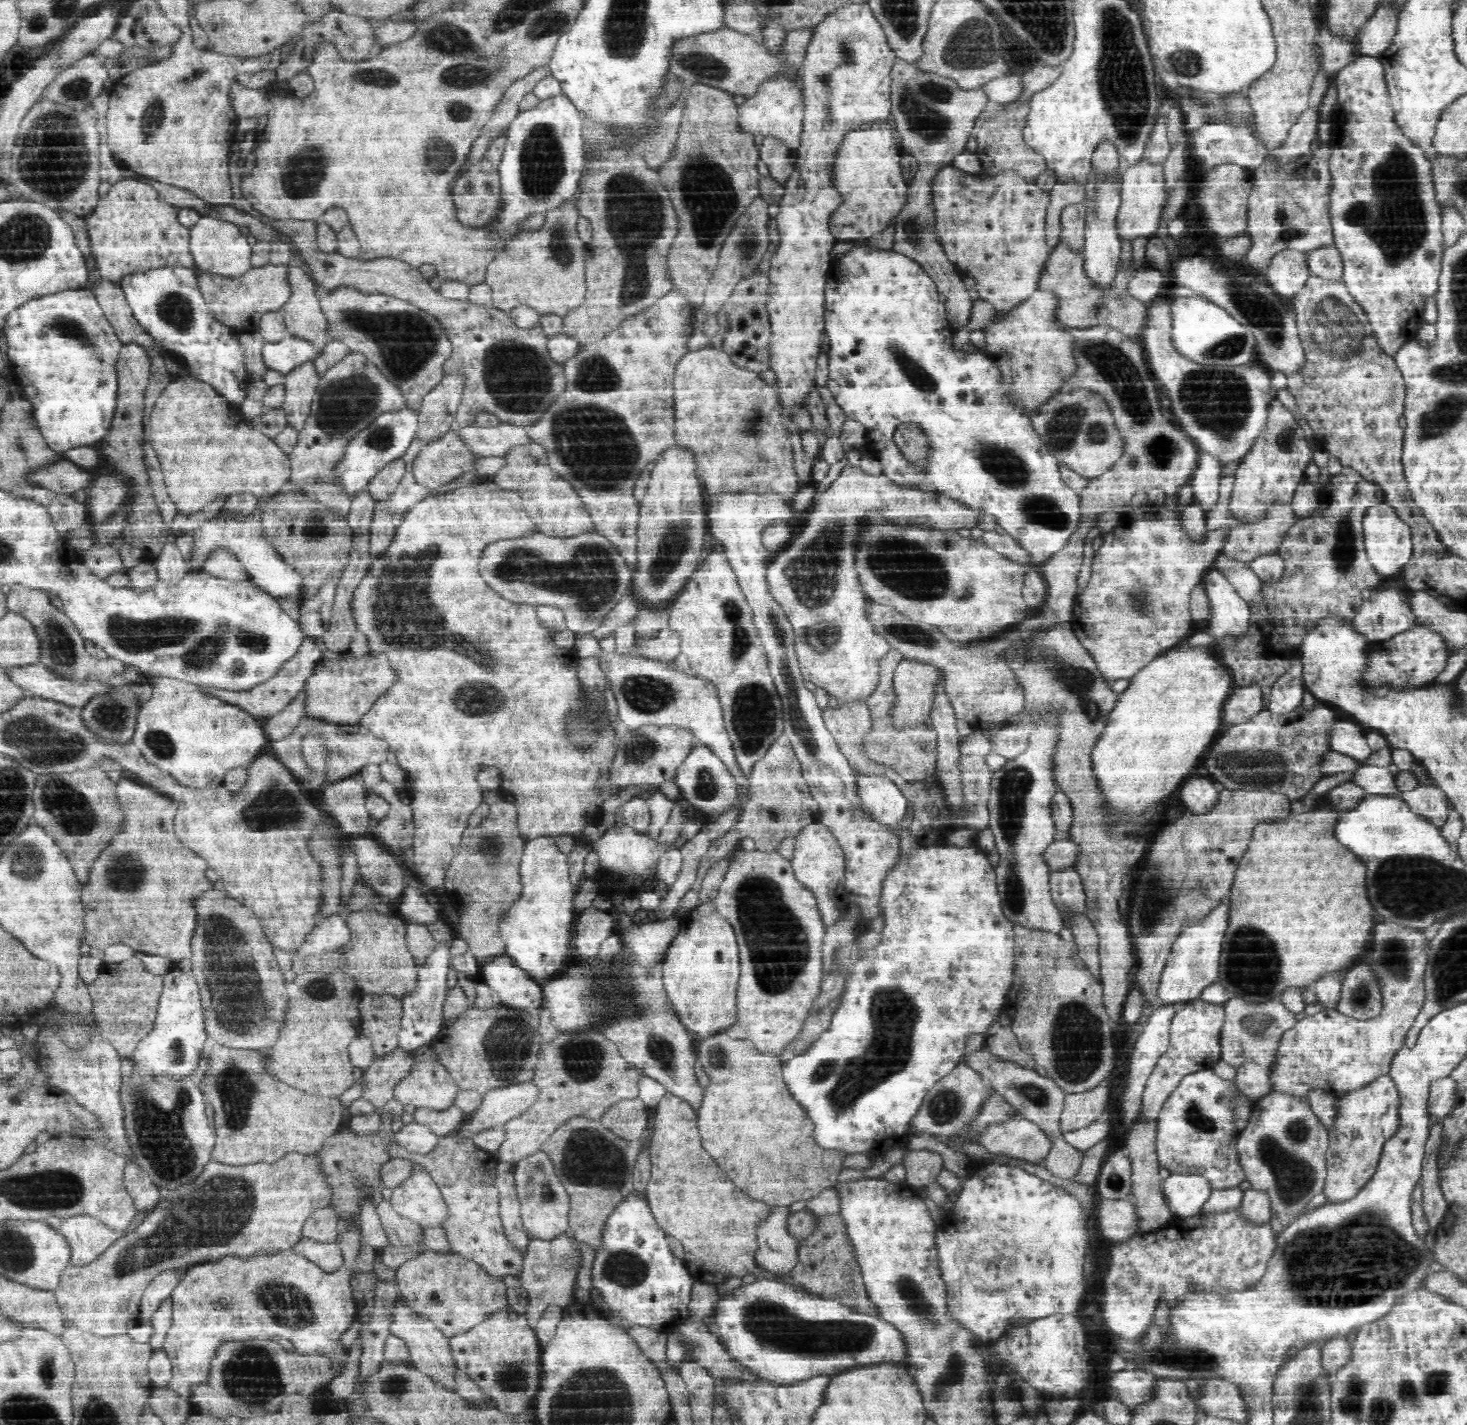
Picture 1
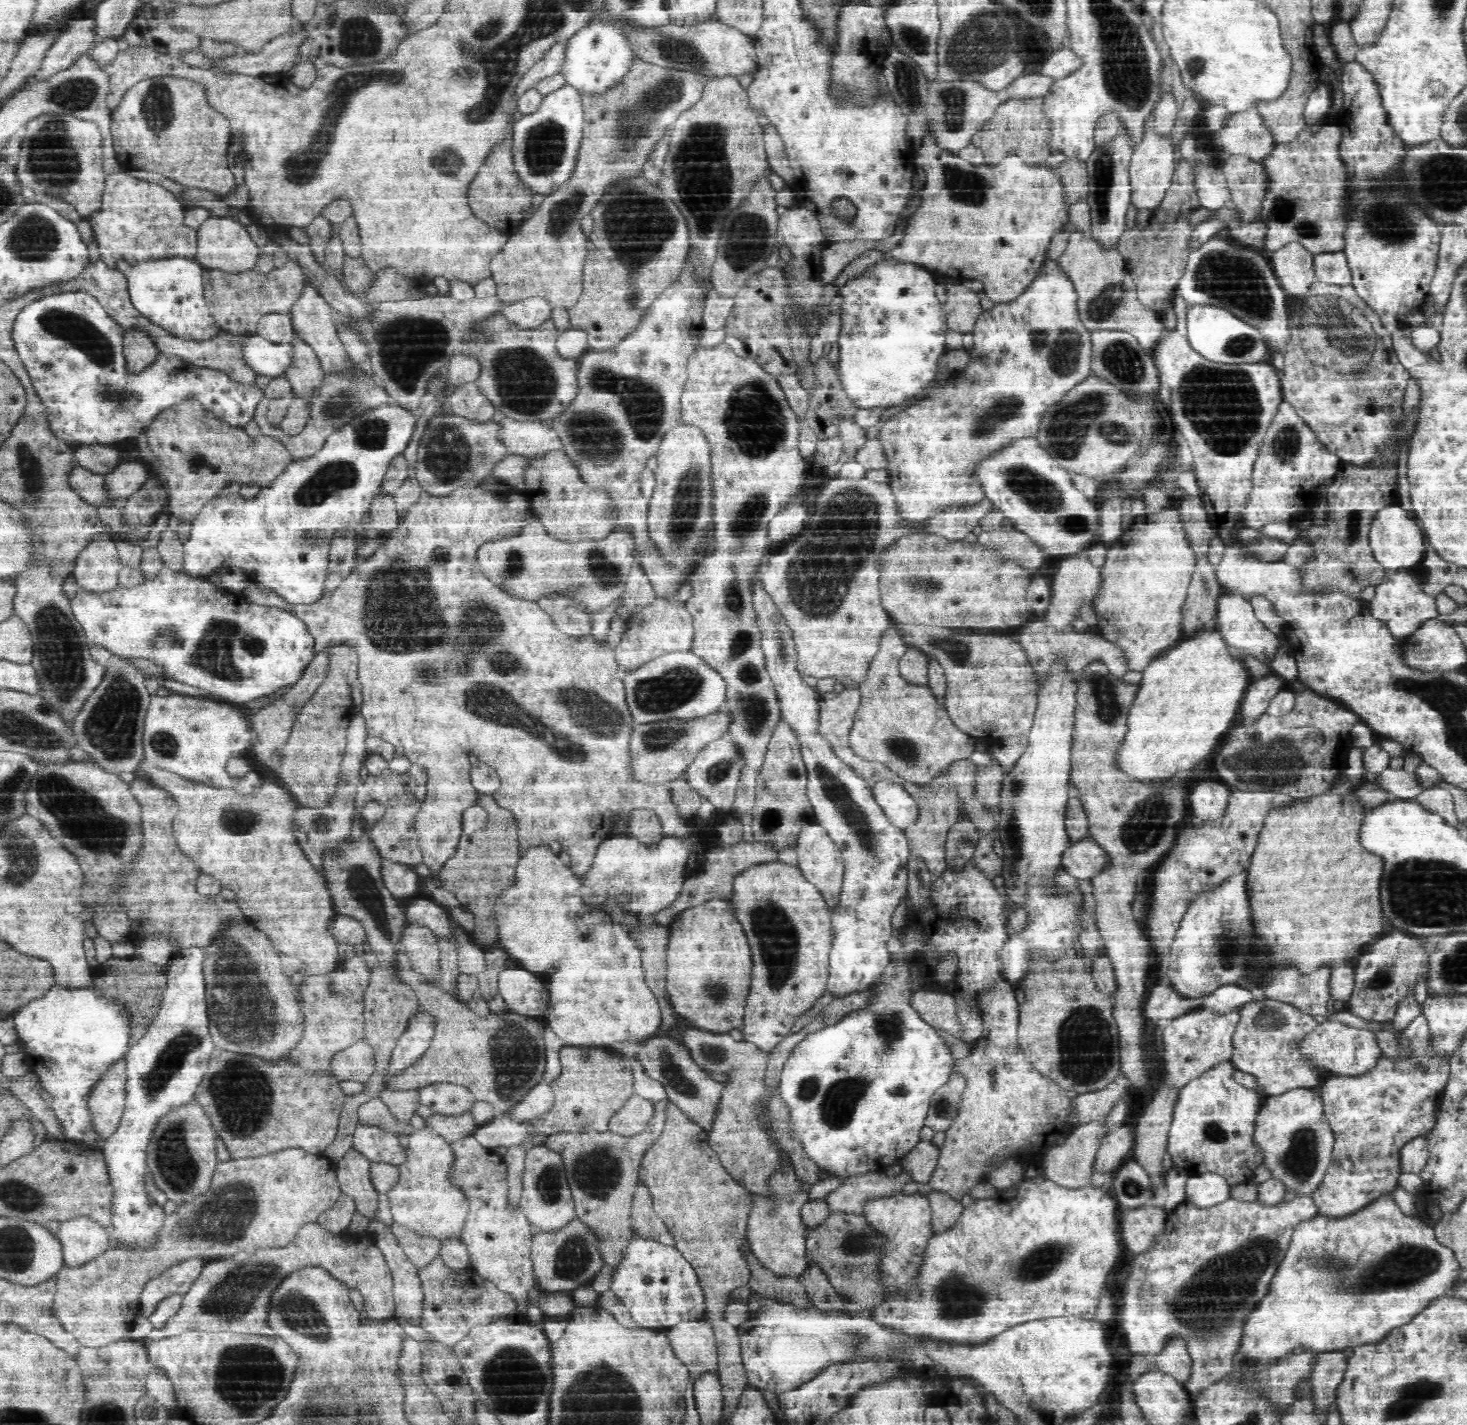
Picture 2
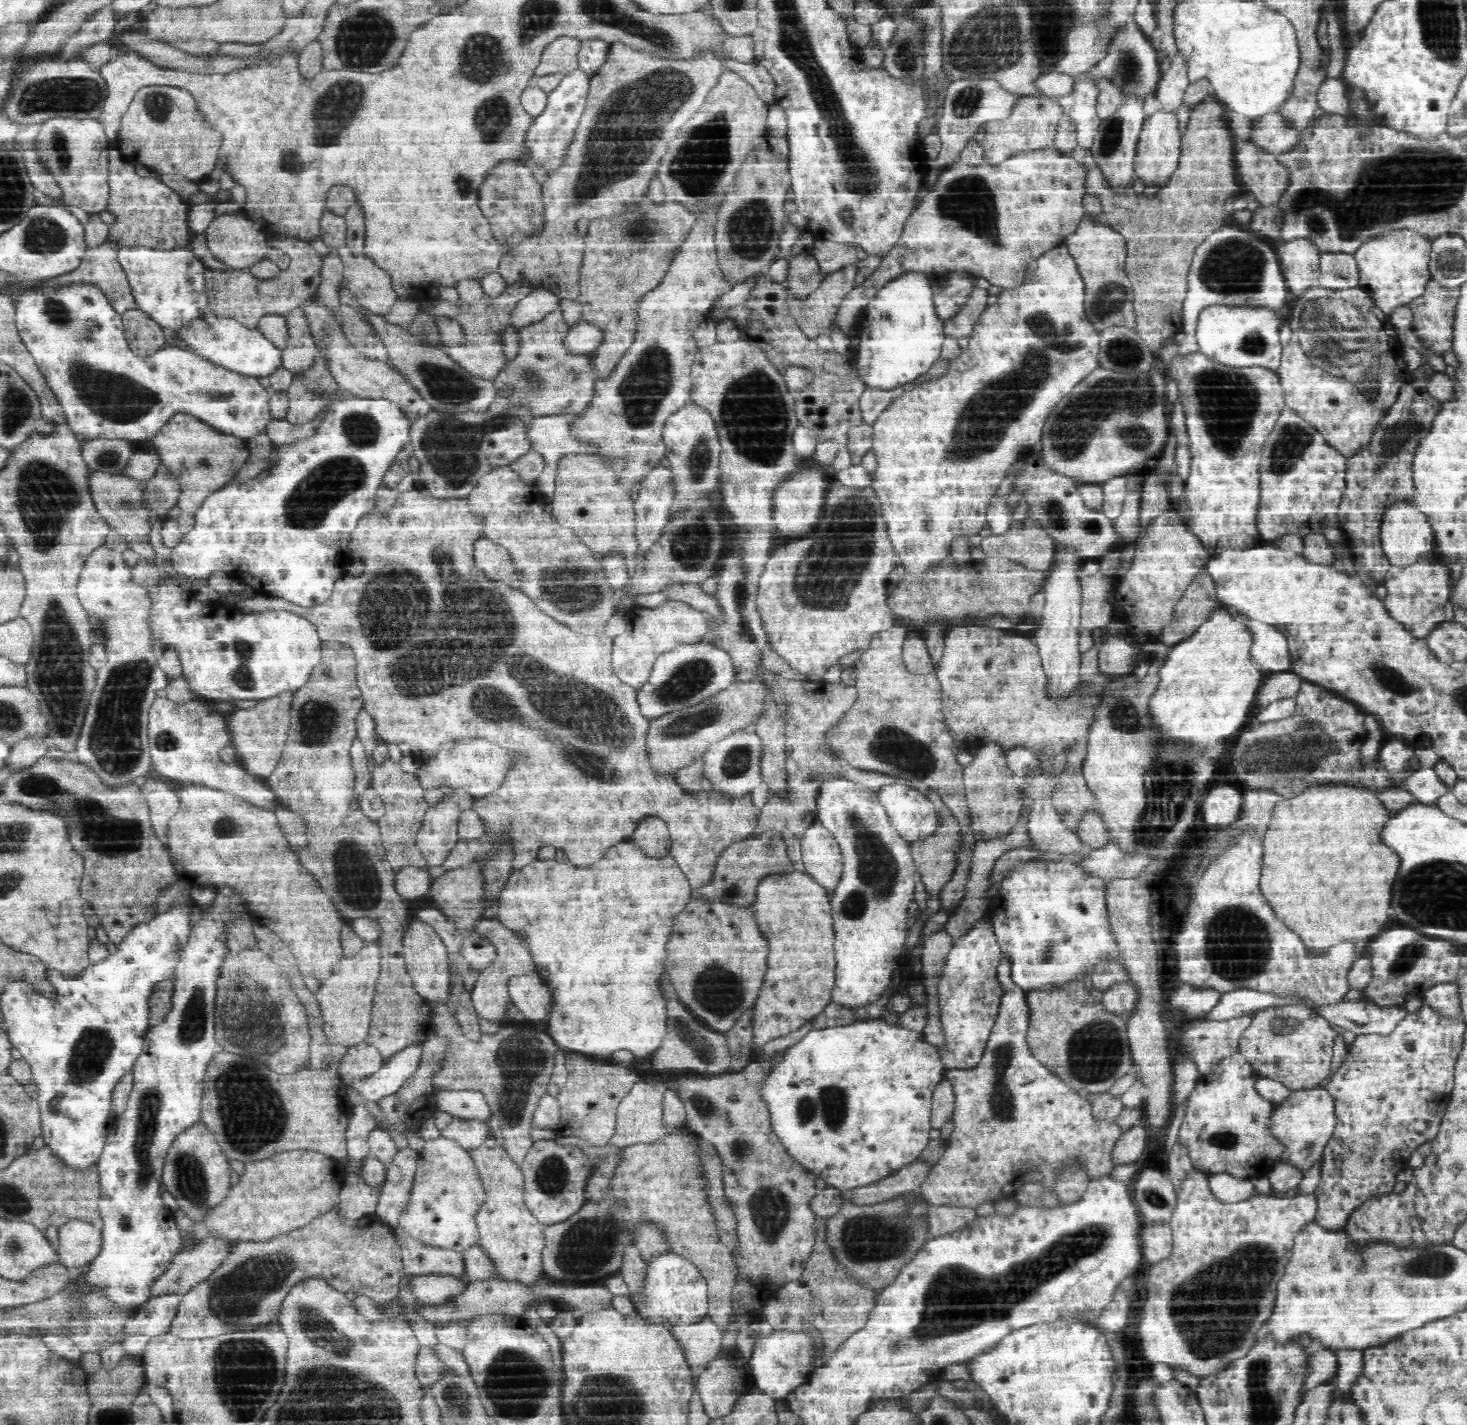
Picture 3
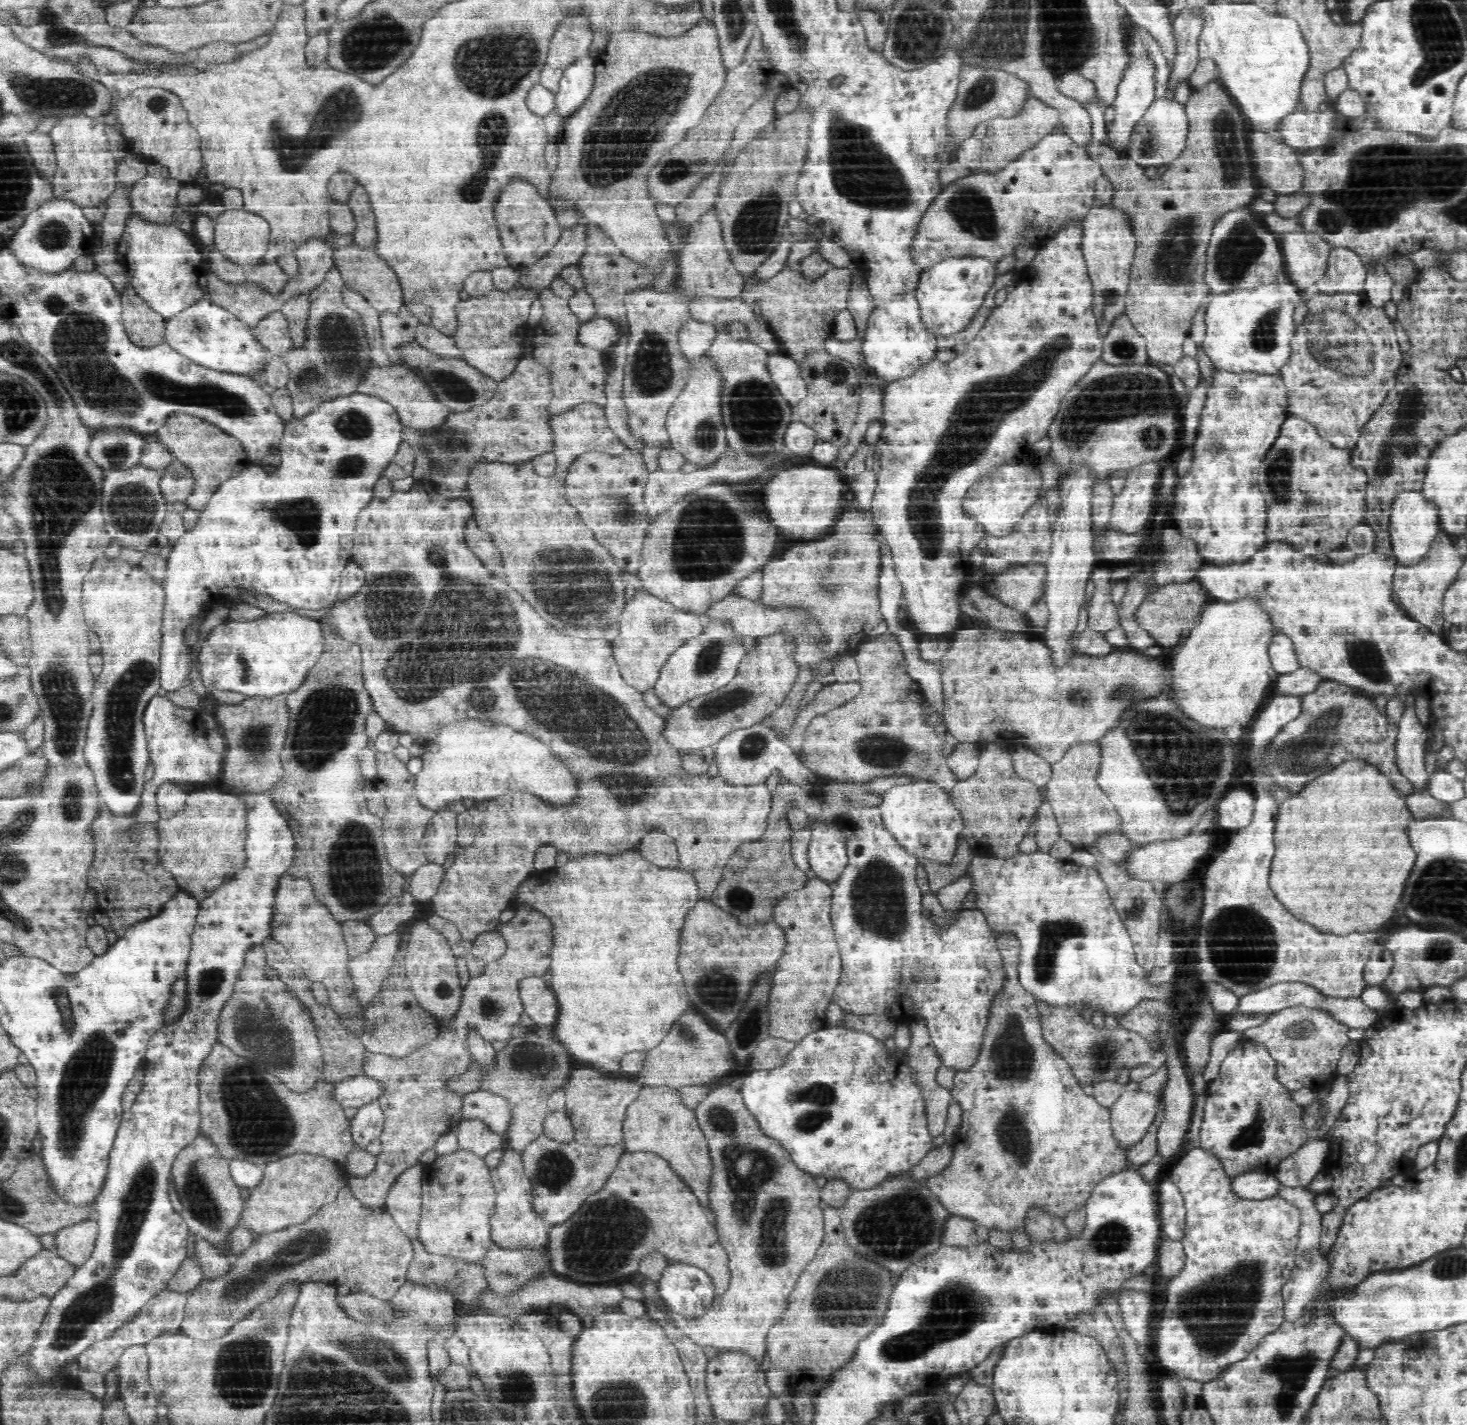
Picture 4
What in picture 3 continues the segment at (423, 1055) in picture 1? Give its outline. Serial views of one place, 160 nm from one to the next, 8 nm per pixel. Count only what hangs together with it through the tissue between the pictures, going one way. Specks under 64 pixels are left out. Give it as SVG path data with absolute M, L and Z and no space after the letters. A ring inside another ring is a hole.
M443 1090L435 1093L438 1108L458 1119L478 1119L484 1123L492 1118L494 1110L491 1109L485 1094L471 1090Z

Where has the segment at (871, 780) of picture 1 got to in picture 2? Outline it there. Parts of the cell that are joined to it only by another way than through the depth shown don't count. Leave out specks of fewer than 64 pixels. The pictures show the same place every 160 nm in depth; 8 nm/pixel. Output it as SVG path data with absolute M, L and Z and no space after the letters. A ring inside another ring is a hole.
M880 781L872 785L872 789L874 798L898 830L904 831L908 826L918 822L920 808L918 808L917 800L904 785Z

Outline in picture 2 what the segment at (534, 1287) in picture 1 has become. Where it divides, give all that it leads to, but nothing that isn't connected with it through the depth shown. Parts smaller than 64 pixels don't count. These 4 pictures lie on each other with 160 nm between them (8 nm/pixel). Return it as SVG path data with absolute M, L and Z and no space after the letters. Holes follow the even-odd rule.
M578 1217L562 1228L537 1231L533 1238L531 1257L539 1286L543 1292L549 1293L569 1294L579 1286L590 1285L607 1264L601 1251L601 1238Z

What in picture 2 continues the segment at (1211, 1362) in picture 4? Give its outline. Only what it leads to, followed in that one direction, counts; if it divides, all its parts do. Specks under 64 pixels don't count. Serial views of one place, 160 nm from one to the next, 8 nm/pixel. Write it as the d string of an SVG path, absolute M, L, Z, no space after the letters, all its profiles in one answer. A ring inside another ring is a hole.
M1310 1195L1296 1196L1292 1200L1282 1199L1276 1204L1266 1204L1260 1200L1250 1202L1248 1200L1240 1200L1239 1198L1232 1198L1226 1202L1204 1208L1198 1206L1189 1196L1182 1201L1167 1217L1167 1225L1165 1234L1157 1238L1156 1246L1146 1252L1135 1256L1130 1261L1131 1274L1124 1283L1123 1288L1124 1302L1119 1310L1119 1318L1121 1318L1121 1327L1127 1336L1127 1342L1130 1344L1130 1350L1134 1354L1152 1354L1152 1356L1159 1355L1169 1344L1172 1339L1180 1339L1186 1345L1186 1351L1193 1362L1193 1373L1190 1380L1184 1384L1189 1389L1190 1394L1198 1394L1202 1388L1210 1384L1214 1384L1216 1380L1220 1380L1222 1376L1234 1371L1238 1363L1237 1357L1241 1350L1242 1341L1245 1336L1245 1324L1249 1316L1259 1307L1259 1304L1266 1298L1266 1294L1270 1290L1272 1279L1277 1275L1278 1269L1281 1267L1282 1261L1285 1259L1288 1252L1295 1228L1297 1224L1310 1220L1318 1216L1318 1209L1316 1203L1312 1200Z

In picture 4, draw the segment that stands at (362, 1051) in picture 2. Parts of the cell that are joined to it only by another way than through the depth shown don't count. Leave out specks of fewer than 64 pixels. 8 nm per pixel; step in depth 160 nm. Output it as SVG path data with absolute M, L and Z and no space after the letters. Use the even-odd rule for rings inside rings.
M520 901L511 921L496 928L505 936L506 952L487 963L483 974L469 978L463 988L459 1012L450 1022L440 1026L435 1040L402 1058L366 1052L364 1075L380 1084L382 1094L378 1099L386 1115L379 1136L381 1150L376 1155L374 1170L368 1176L347 1182L354 1196L366 1206L383 1204L398 1177L409 1168L421 1164L426 1152L435 1150L444 1135L455 1133L460 1123L466 1121L462 1107L467 1094L449 1090L448 1082L454 1076L466 1074L470 1068L470 1034L478 1034L489 1044L514 1040L512 1028L520 1023L525 1010L521 999L521 980L542 977L550 972L554 926L549 916L536 910L529 902Z

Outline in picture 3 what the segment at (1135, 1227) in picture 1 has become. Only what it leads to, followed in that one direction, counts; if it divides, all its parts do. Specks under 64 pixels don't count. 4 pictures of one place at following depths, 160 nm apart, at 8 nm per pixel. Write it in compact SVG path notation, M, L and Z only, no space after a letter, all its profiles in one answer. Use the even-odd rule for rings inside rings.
M1146 1225L1142 1233L1143 1253L1145 1261L1143 1271L1169 1259L1174 1250L1173 1232L1171 1225Z

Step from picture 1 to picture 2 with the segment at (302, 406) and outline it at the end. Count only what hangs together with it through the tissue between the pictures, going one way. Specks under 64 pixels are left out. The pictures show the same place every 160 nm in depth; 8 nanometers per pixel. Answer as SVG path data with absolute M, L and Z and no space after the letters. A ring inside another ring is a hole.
M295 334L290 349L290 364L284 375L293 386L292 394L310 396L314 388L322 384L326 374L315 350L302 337Z

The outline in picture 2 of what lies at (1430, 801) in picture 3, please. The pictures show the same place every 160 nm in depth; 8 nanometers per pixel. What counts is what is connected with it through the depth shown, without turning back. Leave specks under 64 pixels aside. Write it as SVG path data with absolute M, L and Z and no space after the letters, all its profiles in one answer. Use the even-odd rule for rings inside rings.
M1388 767L1379 778L1379 785L1392 796L1392 800L1410 800L1420 796L1426 789L1426 786L1420 784L1417 770L1407 772L1406 769L1394 770Z

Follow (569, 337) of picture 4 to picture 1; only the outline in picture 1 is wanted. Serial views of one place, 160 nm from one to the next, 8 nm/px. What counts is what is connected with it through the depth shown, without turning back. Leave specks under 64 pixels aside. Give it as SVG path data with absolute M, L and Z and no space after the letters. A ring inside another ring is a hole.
M261 216L261 218L266 223L281 230L292 239L294 244L299 246L299 254L309 266L310 275L317 283L318 289L333 291L339 288L351 288L364 294L378 293L396 297L415 303L422 310L431 312L436 318L439 318L452 344L452 354L445 362L445 372L450 374L454 370L463 370L467 376L459 407L455 414L457 424L461 424L462 427L472 423L472 410L487 410L495 414L500 422L532 425L542 419L543 414L553 406L554 401L566 392L568 381L564 370L565 363L556 362L551 357L548 348L550 336L544 333L544 328L540 323L530 330L522 330L513 324L508 311L500 310L491 304L474 304L469 298L461 301L444 298L439 291L430 288L428 281L422 277L416 267L398 259L381 258L366 262L331 258L326 253L322 253L317 244L319 222L316 219L276 221L265 216Z

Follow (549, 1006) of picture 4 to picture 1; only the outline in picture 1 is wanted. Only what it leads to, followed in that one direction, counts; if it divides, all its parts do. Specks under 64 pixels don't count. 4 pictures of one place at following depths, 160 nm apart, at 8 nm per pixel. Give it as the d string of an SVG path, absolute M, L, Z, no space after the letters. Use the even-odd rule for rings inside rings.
M508 955L489 957L481 967L481 979L496 992L500 1003L512 1009L546 1007L542 984L522 970Z

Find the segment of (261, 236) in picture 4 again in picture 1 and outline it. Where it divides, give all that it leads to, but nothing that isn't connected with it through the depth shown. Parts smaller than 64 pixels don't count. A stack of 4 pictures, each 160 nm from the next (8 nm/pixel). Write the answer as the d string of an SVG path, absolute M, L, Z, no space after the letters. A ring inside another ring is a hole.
M204 214L191 228L190 250L194 255L194 266L198 270L203 269L224 276L240 276L248 272L253 267L253 246L248 243L246 237L240 233L240 226L237 224Z

